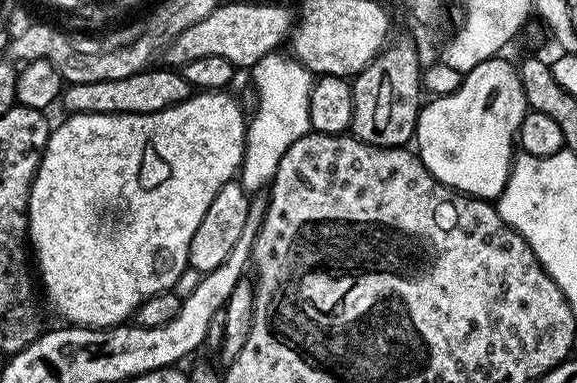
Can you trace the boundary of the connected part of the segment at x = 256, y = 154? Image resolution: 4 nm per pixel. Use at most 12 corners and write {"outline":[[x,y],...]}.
{"outline":[[283,53],[250,68],[259,104],[237,182],[259,193],[311,131],[313,75]]}

